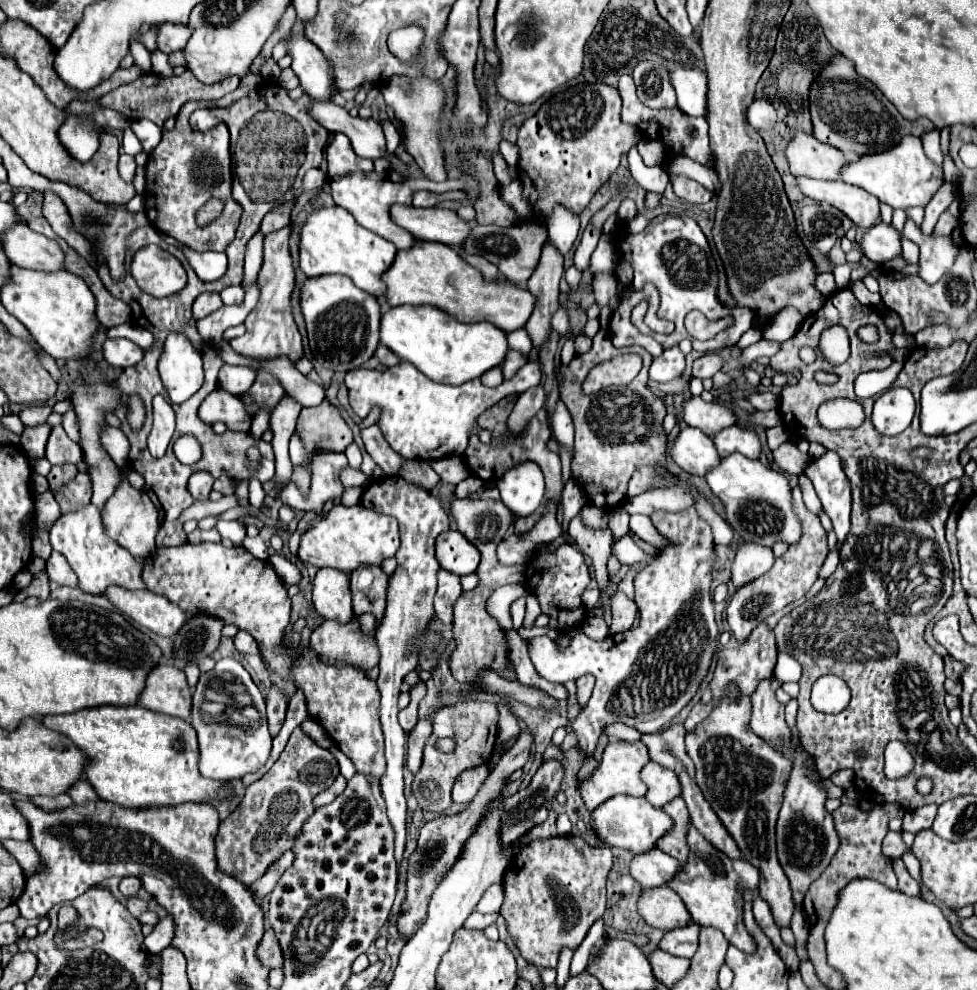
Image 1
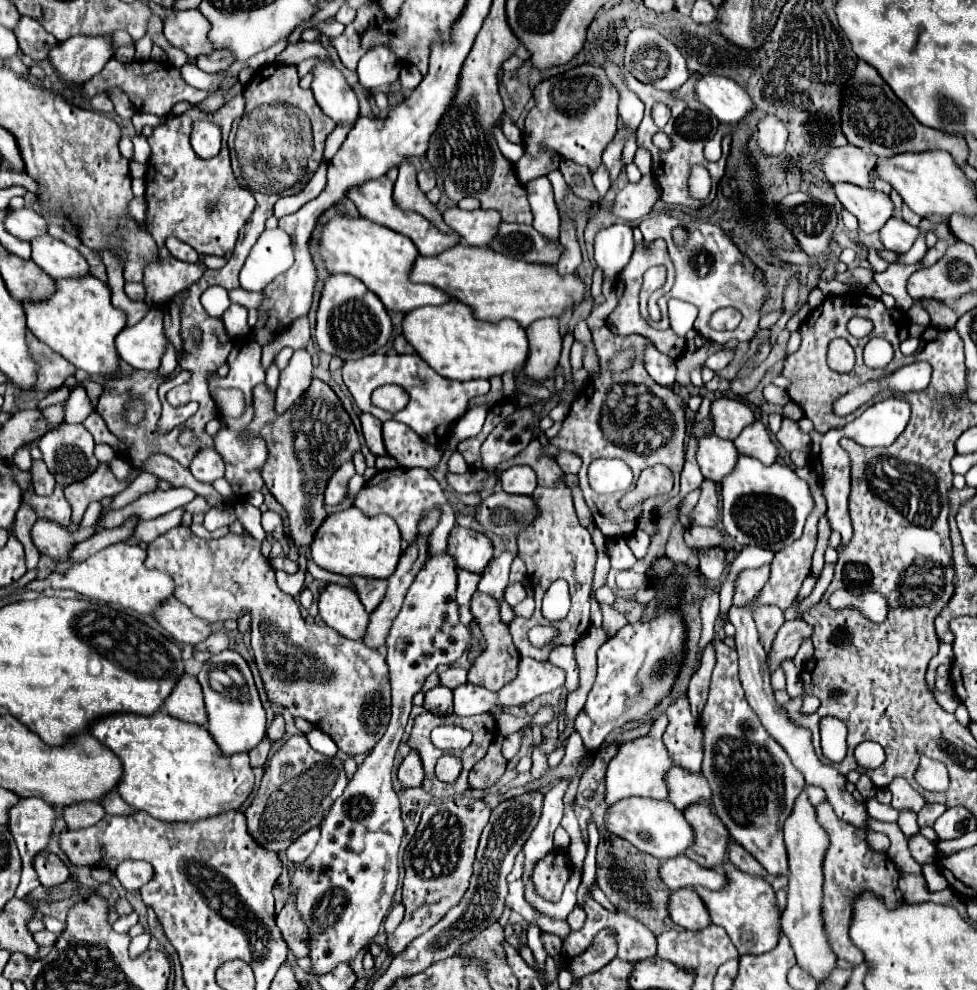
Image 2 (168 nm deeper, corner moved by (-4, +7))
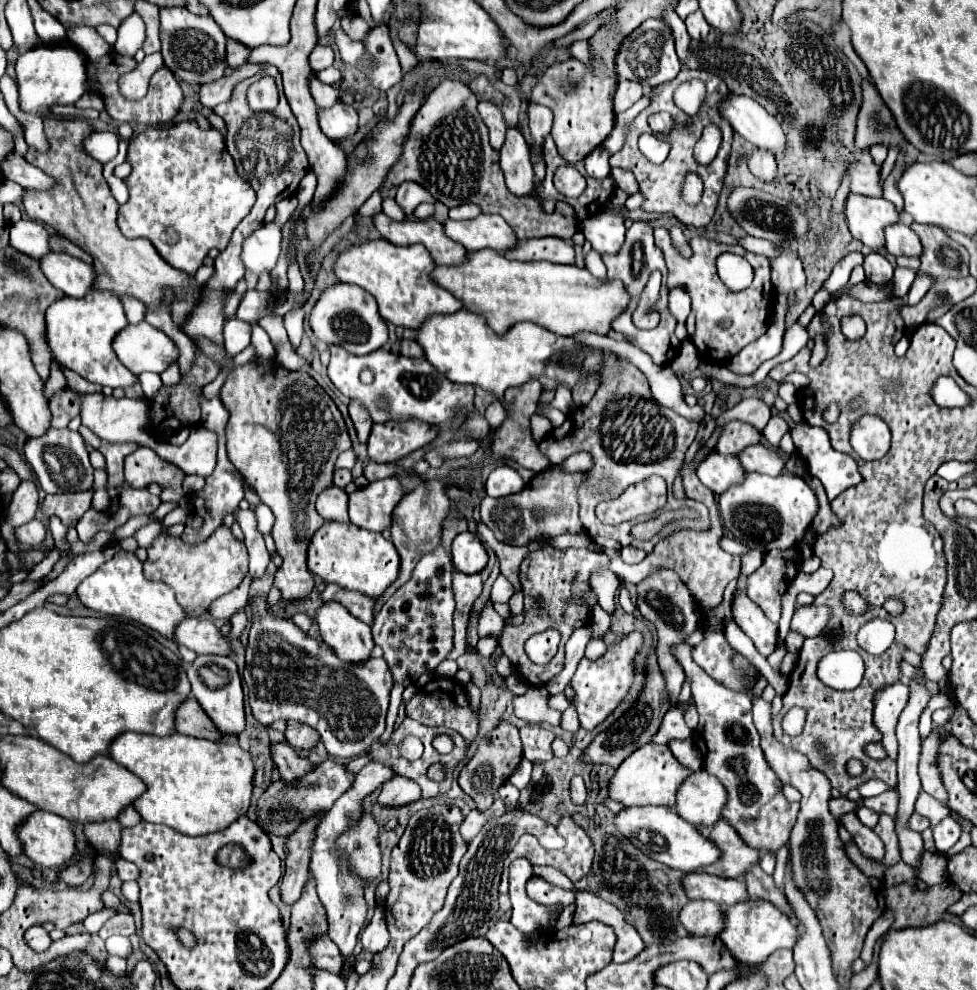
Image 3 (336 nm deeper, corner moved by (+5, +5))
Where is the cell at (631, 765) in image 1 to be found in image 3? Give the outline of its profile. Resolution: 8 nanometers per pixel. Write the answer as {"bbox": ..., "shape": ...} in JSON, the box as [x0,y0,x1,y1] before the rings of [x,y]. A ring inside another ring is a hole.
{"bbox":[610,742,692,808],"shape":[[[648,742],[640,750],[632,752],[616,770],[612,782],[610,782],[610,798],[616,802],[622,802],[624,806],[668,806],[676,808],[676,794],[682,782],[692,774],[692,770],[684,768],[668,746]]]}

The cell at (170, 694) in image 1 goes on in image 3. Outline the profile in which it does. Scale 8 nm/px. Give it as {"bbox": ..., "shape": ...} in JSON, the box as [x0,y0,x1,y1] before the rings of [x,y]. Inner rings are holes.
{"bbox":[176,698,224,740],"shape":[[[188,698],[180,710],[176,710],[176,732],[192,738],[204,738],[204,740],[220,740],[224,734],[214,726],[214,722],[208,718],[208,714],[202,710],[202,706],[196,702],[196,698]]]}

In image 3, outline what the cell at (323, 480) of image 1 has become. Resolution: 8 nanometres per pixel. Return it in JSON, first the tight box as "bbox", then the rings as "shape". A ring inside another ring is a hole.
{"bbox":[316,486,348,522],"shape":[[[328,486],[322,494],[318,494],[316,510],[324,520],[332,522],[348,522],[348,496],[342,488]]]}

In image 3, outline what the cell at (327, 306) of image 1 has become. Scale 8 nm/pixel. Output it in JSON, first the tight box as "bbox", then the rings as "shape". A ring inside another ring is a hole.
{"bbox":[310,284,388,354],"shape":[[[352,284],[328,286],[312,310],[310,326],[320,340],[326,344],[338,344],[350,354],[370,354],[388,342],[388,326],[378,314],[376,300],[366,290]]]}

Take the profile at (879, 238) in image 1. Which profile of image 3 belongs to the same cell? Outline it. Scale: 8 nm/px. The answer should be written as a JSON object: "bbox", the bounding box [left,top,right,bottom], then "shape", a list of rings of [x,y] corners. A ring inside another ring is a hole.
{"bbox":[886,222,922,256],"shape":[[[902,222],[886,228],[886,250],[892,256],[922,256],[922,242],[914,230]]]}

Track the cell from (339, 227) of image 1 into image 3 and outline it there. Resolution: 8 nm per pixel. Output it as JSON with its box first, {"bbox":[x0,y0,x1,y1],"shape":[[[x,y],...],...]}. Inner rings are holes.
{"bbox":[334,240,464,330],"shape":[[[370,240],[346,248],[340,254],[334,272],[340,282],[356,284],[362,290],[370,292],[376,298],[380,316],[386,322],[418,330],[432,314],[454,314],[464,308],[464,304],[456,296],[452,296],[448,290],[432,280],[430,274],[434,268],[436,262],[422,244],[404,248],[394,246],[388,240]]]}

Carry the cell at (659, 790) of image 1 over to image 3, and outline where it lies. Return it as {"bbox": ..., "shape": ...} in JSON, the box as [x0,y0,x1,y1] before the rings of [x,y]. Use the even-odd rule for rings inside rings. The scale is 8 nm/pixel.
{"bbox":[676,770,726,826],"shape":[[[698,770],[680,788],[676,812],[694,826],[712,826],[722,818],[726,802],[726,788],[706,770]]]}

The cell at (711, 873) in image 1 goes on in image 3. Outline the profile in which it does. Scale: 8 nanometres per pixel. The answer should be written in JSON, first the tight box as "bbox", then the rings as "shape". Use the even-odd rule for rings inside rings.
{"bbox":[720,900,800,968],"shape":[[[750,900],[750,902],[744,902],[744,906],[724,908],[724,916],[726,916],[726,928],[720,934],[722,942],[728,946],[728,950],[738,962],[750,964],[754,968],[766,962],[768,956],[780,948],[792,950],[800,936],[794,922],[786,914],[782,914],[774,904],[764,900]]]}

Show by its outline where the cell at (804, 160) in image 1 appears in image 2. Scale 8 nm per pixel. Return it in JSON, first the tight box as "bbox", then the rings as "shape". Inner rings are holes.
{"bbox":[821,144,877,188],"shape":[[[845,144],[841,148],[831,148],[821,160],[821,170],[829,182],[851,182],[861,188],[871,186],[869,172],[875,168],[877,156],[863,152],[857,146]]]}

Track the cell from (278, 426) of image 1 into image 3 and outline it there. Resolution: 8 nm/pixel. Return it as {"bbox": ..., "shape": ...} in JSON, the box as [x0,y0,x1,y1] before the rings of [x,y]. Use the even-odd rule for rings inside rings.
{"bbox":[284,308,304,348],"shape":[[[296,308],[296,310],[292,310],[292,312],[288,312],[286,316],[284,316],[284,328],[286,328],[286,332],[288,332],[288,338],[290,338],[290,342],[294,344],[294,348],[298,348],[298,344],[300,344],[300,338],[302,338],[302,322],[304,322],[304,310],[302,308]]]}

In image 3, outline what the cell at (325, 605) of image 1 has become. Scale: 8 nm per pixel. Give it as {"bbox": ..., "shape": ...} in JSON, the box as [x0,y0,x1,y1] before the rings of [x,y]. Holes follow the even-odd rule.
{"bbox":[316,602,374,666],"shape":[[[326,602],[316,614],[316,622],[324,644],[330,646],[342,662],[356,666],[370,660],[374,648],[372,632],[368,624],[352,618],[344,606],[338,602]]]}

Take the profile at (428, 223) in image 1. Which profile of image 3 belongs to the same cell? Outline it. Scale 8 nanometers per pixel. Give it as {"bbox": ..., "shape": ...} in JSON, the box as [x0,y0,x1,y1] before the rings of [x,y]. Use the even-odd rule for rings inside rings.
{"bbox":[444,214,518,254],"shape":[[[480,214],[478,218],[468,222],[448,220],[444,224],[444,232],[448,232],[452,240],[460,242],[468,252],[492,248],[504,254],[518,244],[514,230],[506,224],[502,216],[496,214]]]}

